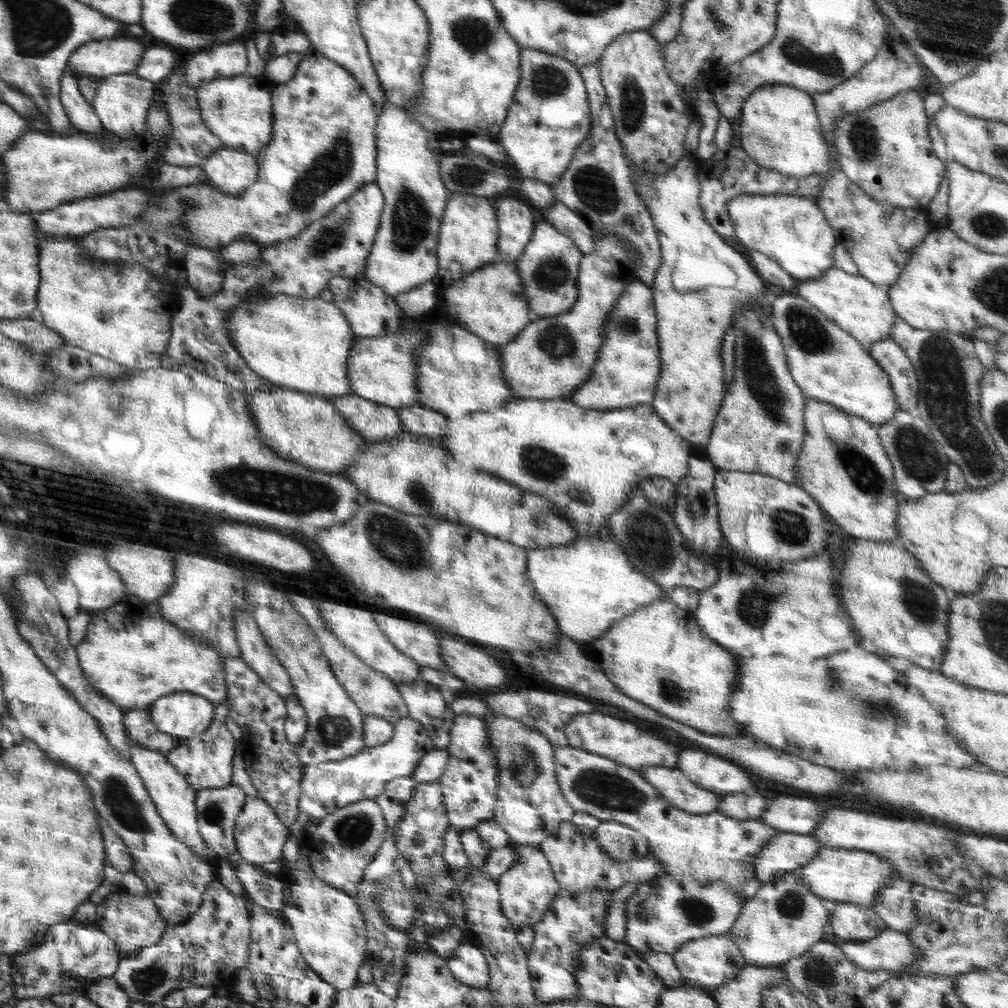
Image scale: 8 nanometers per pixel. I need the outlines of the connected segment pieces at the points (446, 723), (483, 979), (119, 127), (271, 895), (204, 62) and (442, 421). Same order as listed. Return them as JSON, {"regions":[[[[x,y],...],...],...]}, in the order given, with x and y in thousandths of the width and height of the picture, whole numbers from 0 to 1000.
{"regions":[[[[415,673],[411,677],[393,678],[403,697],[407,712],[416,716],[433,730],[437,742],[444,740],[444,726],[450,718],[451,708],[436,686],[436,682]]],[[[461,932],[443,951],[448,967],[457,975],[469,979],[481,979],[486,973],[484,956],[477,942]]],[[[136,72],[109,74],[98,78],[96,93],[91,104],[105,129],[111,129],[119,137],[130,138],[145,130],[148,107],[156,96],[156,90],[156,82],[142,78]]],[[[242,853],[232,859],[236,872],[242,878],[243,889],[264,902],[280,903],[282,900],[282,875]]],[[[242,41],[215,45],[206,51],[188,56],[181,63],[183,79],[192,90],[202,81],[242,74],[246,65]]],[[[418,402],[393,405],[402,428],[408,431],[437,435],[443,430],[445,417],[436,406],[429,407]]]]}

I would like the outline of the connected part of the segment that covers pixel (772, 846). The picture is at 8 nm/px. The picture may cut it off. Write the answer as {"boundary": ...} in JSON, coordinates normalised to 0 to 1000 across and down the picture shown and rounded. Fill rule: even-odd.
{"boundary":[[[775,825],[748,851],[748,870],[756,876],[768,874],[780,864],[796,861],[816,840],[805,827]]]}

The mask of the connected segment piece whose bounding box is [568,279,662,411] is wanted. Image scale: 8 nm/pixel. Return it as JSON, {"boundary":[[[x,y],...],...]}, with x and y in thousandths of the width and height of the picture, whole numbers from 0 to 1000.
{"boundary":[[[627,278],[602,315],[599,339],[591,362],[587,363],[585,375],[577,379],[577,383],[573,383],[563,396],[578,406],[594,408],[646,400],[657,367],[651,327],[648,291],[639,280]]]}

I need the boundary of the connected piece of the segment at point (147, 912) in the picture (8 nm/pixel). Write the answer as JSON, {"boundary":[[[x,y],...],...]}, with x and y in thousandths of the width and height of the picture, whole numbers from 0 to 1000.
{"boundary":[[[123,885],[106,889],[102,897],[96,899],[96,912],[92,918],[114,932],[119,946],[125,949],[156,936],[166,922],[165,913],[158,907],[158,902],[152,897],[149,889],[123,887]]]}

